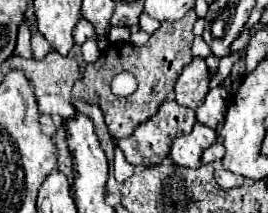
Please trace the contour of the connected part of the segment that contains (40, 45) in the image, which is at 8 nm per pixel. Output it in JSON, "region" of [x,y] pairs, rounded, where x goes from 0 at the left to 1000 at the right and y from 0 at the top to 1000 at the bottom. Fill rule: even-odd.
{"region":[[[134,141],[119,160],[119,263],[127,272],[164,272],[187,244],[187,207],[172,197],[172,178]]]}

